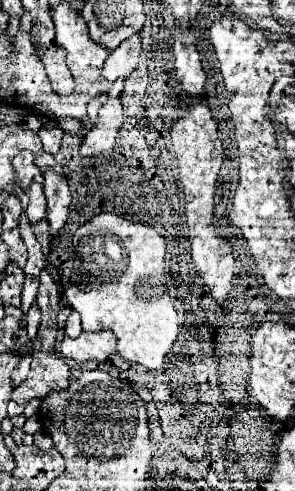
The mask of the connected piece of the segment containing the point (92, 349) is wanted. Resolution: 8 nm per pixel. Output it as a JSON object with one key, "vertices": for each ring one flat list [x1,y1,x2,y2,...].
{"vertices":[[109,330,103,332,81,332,77,338,65,336,61,342,61,356,75,362,105,362,115,352,115,334]]}

